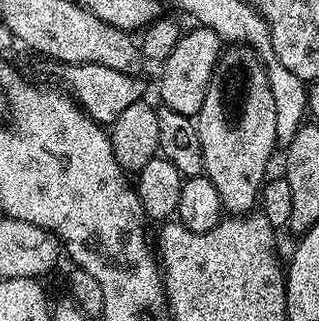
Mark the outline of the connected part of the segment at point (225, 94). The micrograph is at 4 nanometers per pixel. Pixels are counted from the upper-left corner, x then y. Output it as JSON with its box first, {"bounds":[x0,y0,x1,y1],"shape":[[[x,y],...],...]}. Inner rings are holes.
{"bounds":[197,44,277,213],"shape":[[[232,44],[219,53],[197,127],[203,151],[203,175],[217,186],[224,213],[252,211],[261,200],[267,163],[277,152],[277,110],[273,106],[269,74],[259,55],[246,44]]]}

